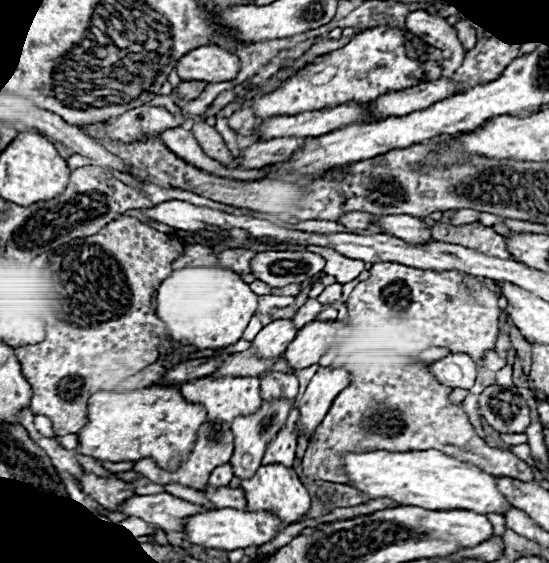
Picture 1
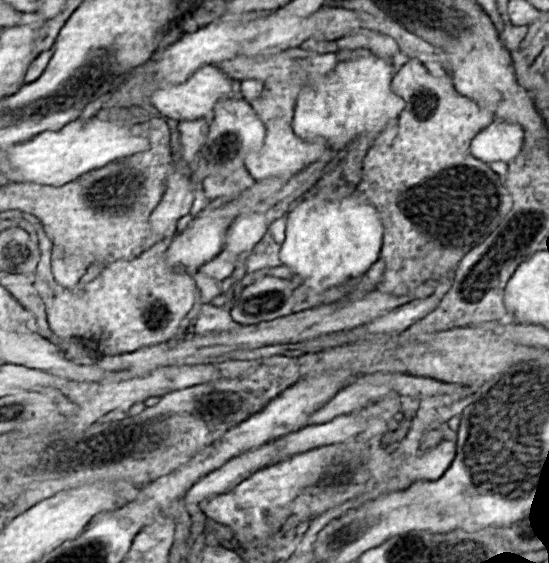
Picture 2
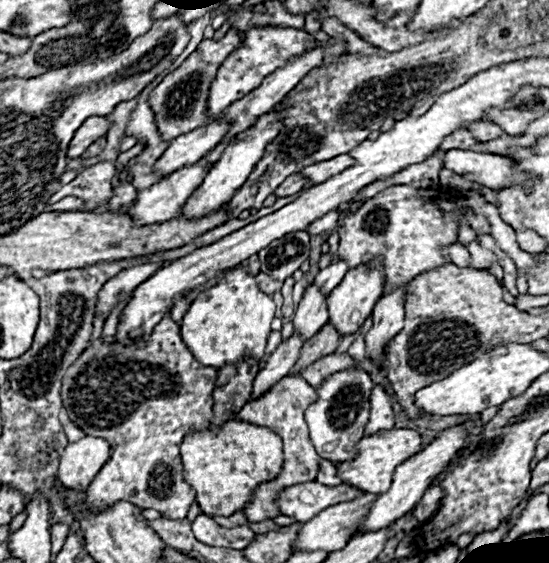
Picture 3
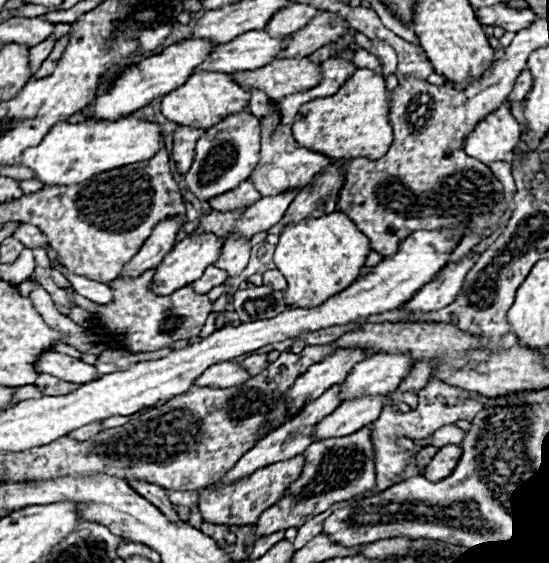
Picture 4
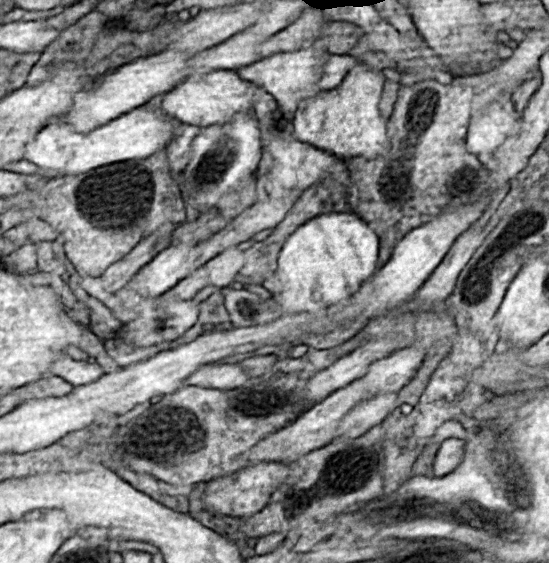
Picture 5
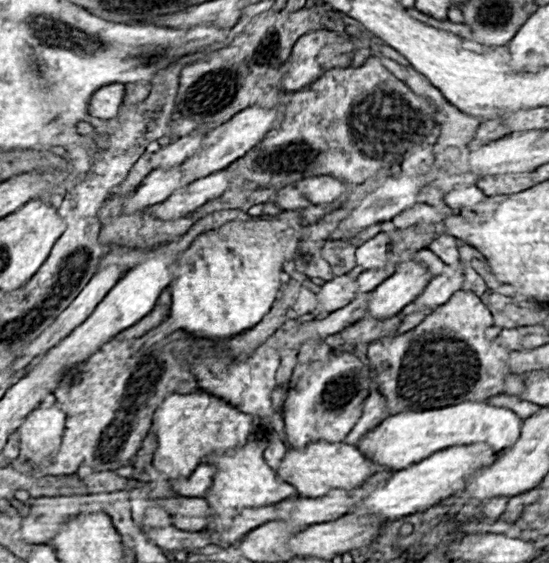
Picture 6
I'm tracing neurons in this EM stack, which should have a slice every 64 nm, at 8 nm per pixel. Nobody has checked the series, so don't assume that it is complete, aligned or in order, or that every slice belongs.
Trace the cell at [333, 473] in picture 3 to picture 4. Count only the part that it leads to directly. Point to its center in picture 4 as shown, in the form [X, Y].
[259, 104]

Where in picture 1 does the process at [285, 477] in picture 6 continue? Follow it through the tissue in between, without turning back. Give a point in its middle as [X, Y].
[280, 490]

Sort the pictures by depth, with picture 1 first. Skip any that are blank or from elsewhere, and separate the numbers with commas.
1, 2, 3, 4, 5, 6

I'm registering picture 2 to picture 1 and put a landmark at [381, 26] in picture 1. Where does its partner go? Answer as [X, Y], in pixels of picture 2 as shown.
[260, 545]

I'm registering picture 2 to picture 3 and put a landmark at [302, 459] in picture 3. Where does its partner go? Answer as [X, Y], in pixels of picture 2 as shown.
[276, 109]

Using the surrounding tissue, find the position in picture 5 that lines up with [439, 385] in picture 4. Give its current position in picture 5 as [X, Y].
[439, 381]

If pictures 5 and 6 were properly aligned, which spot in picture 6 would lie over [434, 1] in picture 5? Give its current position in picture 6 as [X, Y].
[91, 548]

